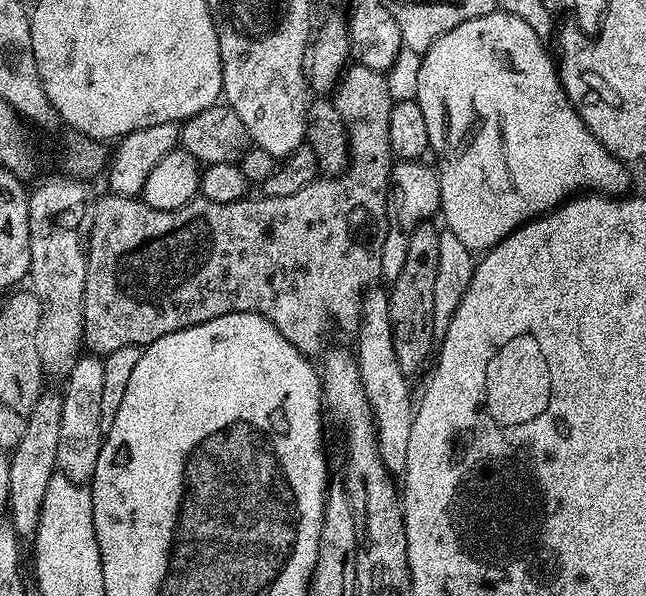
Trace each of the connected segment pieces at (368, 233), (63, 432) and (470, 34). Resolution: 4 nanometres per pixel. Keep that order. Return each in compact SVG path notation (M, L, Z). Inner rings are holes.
M353 63L345 67L335 89L334 103L342 122L348 127L348 151L350 163L339 176L324 176L310 186L290 194L286 198L270 198L257 195L256 200L245 198L234 202L214 202L197 198L178 210L154 210L142 198L135 196L117 196L105 194L96 204L96 217L91 217L90 227L86 232L86 251L88 269L86 270L86 294L84 295L84 344L93 353L107 354L119 350L122 346L139 344L147 346L171 332L186 330L198 326L207 320L225 316L231 312L253 312L269 320L276 329L291 342L304 356L316 358L325 351L328 340L328 323L333 320L338 327L349 334L355 333L360 326L360 301L366 286L372 286L381 279L382 242L388 233L388 179L392 173L394 157L390 150L390 110L394 101L390 98L388 78L385 73L370 70L370 66Z
M82 354L70 370L70 374L63 381L62 389L62 420L61 430L59 431L57 469L59 475L73 480L75 484L87 485L94 474L94 466L98 466L98 454L104 445L105 429L101 426L102 422L102 385L104 378L104 361L96 354Z
M497 10L486 14L482 18L470 18L470 22L462 22L462 26L454 26L454 30L450 30L446 34L442 34L442 38L438 38L435 42L428 47L428 51L422 55L422 70L418 70L418 94L416 95L416 101L418 106L422 106L422 115L426 118L426 134L430 134L430 142L428 143L431 155L436 155L436 161L434 161L435 167L438 169L438 175L440 178L440 206L439 211L444 212L444 220L446 223L447 231L452 232L458 237L464 245L466 250L470 250L473 254L483 254L492 248L498 242L502 242L507 236L515 230L520 228L524 224L530 223L538 216L545 216L546 213L552 211L553 208L559 208L565 200L577 195L577 194L624 194L629 191L628 188L628 172L626 169L625 161L619 160L614 154L610 154L610 150L606 150L606 146L602 146L602 142L598 142L598 138L594 138L594 134L590 134L590 130L582 122L582 118L574 110L574 106L568 100L568 95L564 93L564 87L560 84L560 78L558 75L557 65L548 57L545 41L538 38L538 34L534 34L534 30L530 30L530 26L526 26L526 22L522 22L522 18L518 18L514 14L503 10Z

